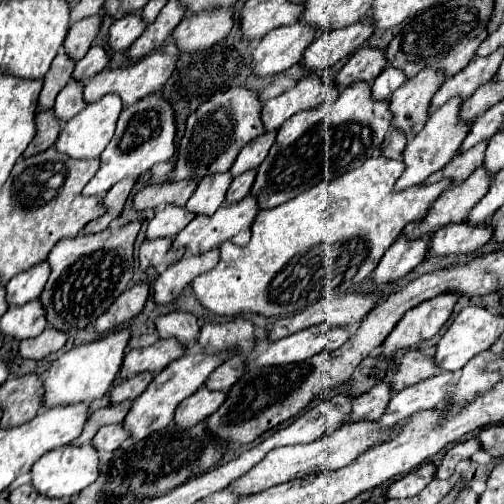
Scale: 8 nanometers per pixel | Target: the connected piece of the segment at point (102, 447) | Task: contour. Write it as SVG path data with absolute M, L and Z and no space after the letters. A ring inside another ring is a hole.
M124 423L106 425L106 427L102 427L102 429L94 435L92 445L94 445L100 453L112 453L112 451L116 451L128 437L130 437L130 433L124 429Z

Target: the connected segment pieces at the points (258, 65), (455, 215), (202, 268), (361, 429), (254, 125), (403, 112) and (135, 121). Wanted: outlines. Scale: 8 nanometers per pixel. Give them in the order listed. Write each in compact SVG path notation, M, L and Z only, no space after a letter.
M302 21L270 31L254 49L254 73L276 75L290 69L302 59L304 49L316 39L316 33L316 27Z
M484 165L476 167L466 181L456 183L450 189L442 191L440 197L430 205L422 221L408 223L404 227L404 235L408 239L418 239L424 233L434 233L438 227L444 227L446 223L464 221L470 209L486 195L486 191L490 189L490 183L492 183L492 177L488 175L486 167Z
M218 247L200 253L200 255L184 255L178 263L170 265L154 283L154 299L156 303L168 303L180 295L180 291L192 283L198 275L216 267L220 259Z
M376 423L342 425L338 431L324 433L320 439L316 439L312 443L278 447L278 449L270 451L270 455L266 455L258 465L254 465L246 475L242 475L234 483L230 483L228 489L232 489L234 495L250 495L250 493L258 493L258 491L270 489L274 485L280 485L280 483L286 483L286 481L292 481L292 479L298 479L298 477L306 477L306 475L312 475L312 473L336 471L336 469L352 463L354 457L358 457L366 447L372 447L376 443L390 439L392 433L394 433L394 427L392 429L378 429Z
M230 87L224 93L212 95L206 103L194 111L186 123L186 133L178 149L178 161L172 173L172 181L182 179L202 179L212 173L228 171L238 157L240 149L264 135L264 125L260 119L262 103L258 99L258 93L250 91L248 87Z
M422 69L418 75L408 79L402 87L392 93L390 109L394 113L394 127L404 131L412 139L428 119L428 103L446 75L436 69Z
M160 93L146 95L146 99L140 99L138 103L124 107L116 125L116 133L100 155L100 169L88 181L82 195L104 195L120 179L140 177L152 165L160 161L168 161L176 151L174 137L176 137L174 107Z

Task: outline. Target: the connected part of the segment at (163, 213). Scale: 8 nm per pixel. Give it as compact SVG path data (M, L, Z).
M180 205L162 207L156 211L156 217L150 221L150 225L146 229L146 237L148 239L174 237L174 235L178 235L178 231L182 231L190 223L190 219L194 219L194 215L196 213L192 213Z

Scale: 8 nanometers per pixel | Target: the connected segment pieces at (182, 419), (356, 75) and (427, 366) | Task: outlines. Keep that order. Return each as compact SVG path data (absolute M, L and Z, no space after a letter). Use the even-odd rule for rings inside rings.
M200 387L194 395L186 397L186 401L178 405L174 423L178 427L192 427L192 423L198 423L210 417L226 401L226 397L228 393L224 391L210 391L208 387Z
M362 47L342 67L342 71L336 77L336 85L342 89L354 81L372 81L374 77L378 77L382 73L386 63L388 61L386 61L386 55L382 49Z
M410 349L400 359L400 363L392 375L390 387L392 387L392 391L402 391L404 387L410 387L418 381L434 377L436 373L438 373L438 367L434 367L434 361L430 357L422 355L416 349Z

